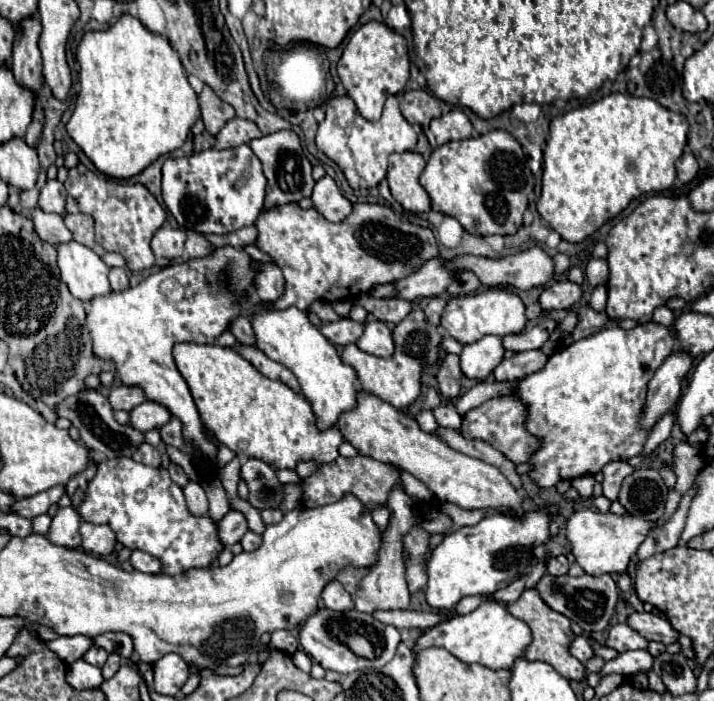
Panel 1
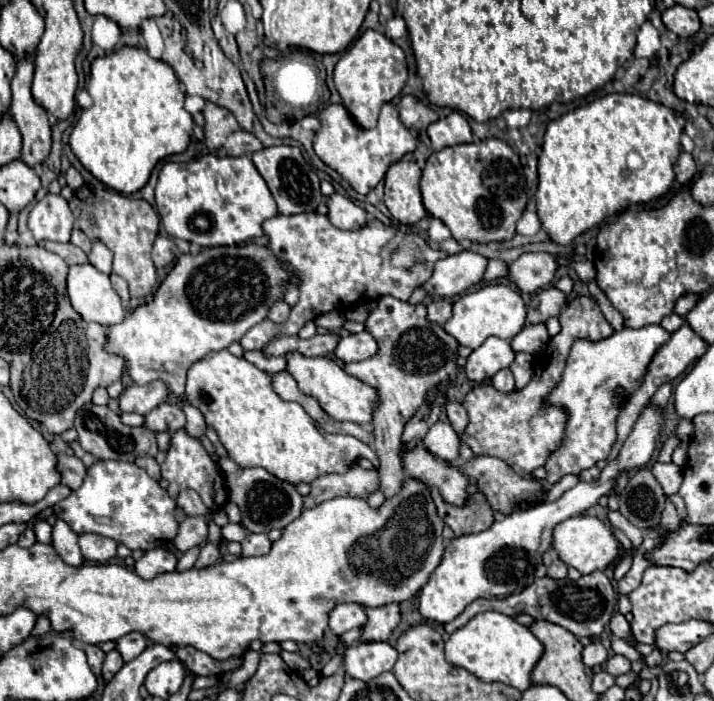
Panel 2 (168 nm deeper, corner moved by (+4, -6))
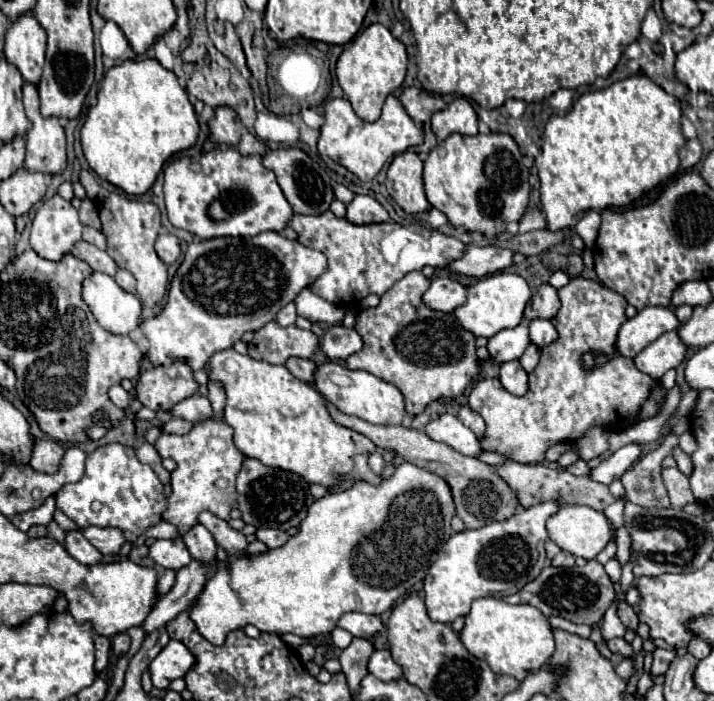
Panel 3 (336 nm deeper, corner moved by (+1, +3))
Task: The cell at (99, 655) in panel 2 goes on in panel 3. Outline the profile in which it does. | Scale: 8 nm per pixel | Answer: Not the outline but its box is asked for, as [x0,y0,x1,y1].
[93,636,111,672]

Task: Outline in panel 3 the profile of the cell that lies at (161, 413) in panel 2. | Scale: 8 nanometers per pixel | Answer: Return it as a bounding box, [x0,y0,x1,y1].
[171,394,211,422]

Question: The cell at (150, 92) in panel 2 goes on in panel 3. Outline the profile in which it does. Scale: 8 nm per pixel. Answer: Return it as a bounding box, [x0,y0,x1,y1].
[81,58,199,194]

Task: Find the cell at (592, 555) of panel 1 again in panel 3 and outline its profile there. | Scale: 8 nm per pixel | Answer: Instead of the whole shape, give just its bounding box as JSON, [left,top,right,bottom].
[547,504,613,560]

